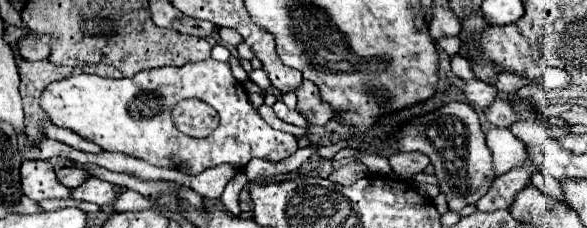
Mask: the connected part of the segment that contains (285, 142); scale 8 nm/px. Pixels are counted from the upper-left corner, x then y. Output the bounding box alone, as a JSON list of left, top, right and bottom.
[42,58,298,174]

